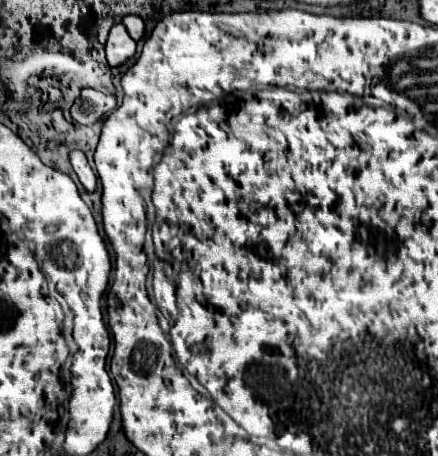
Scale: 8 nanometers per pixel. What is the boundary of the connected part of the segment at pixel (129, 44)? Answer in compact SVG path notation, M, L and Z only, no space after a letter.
M114 24L106 40L106 58L110 66L120 66L136 52L136 42L124 30L124 24Z

